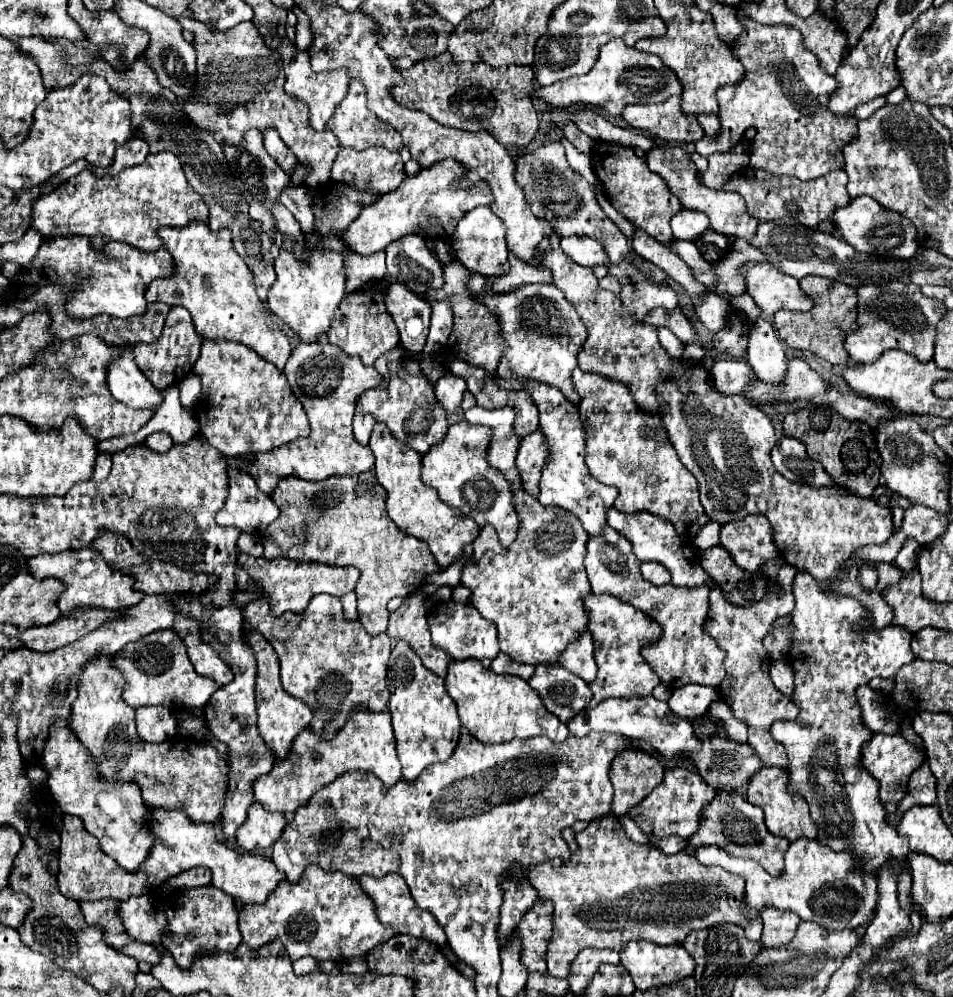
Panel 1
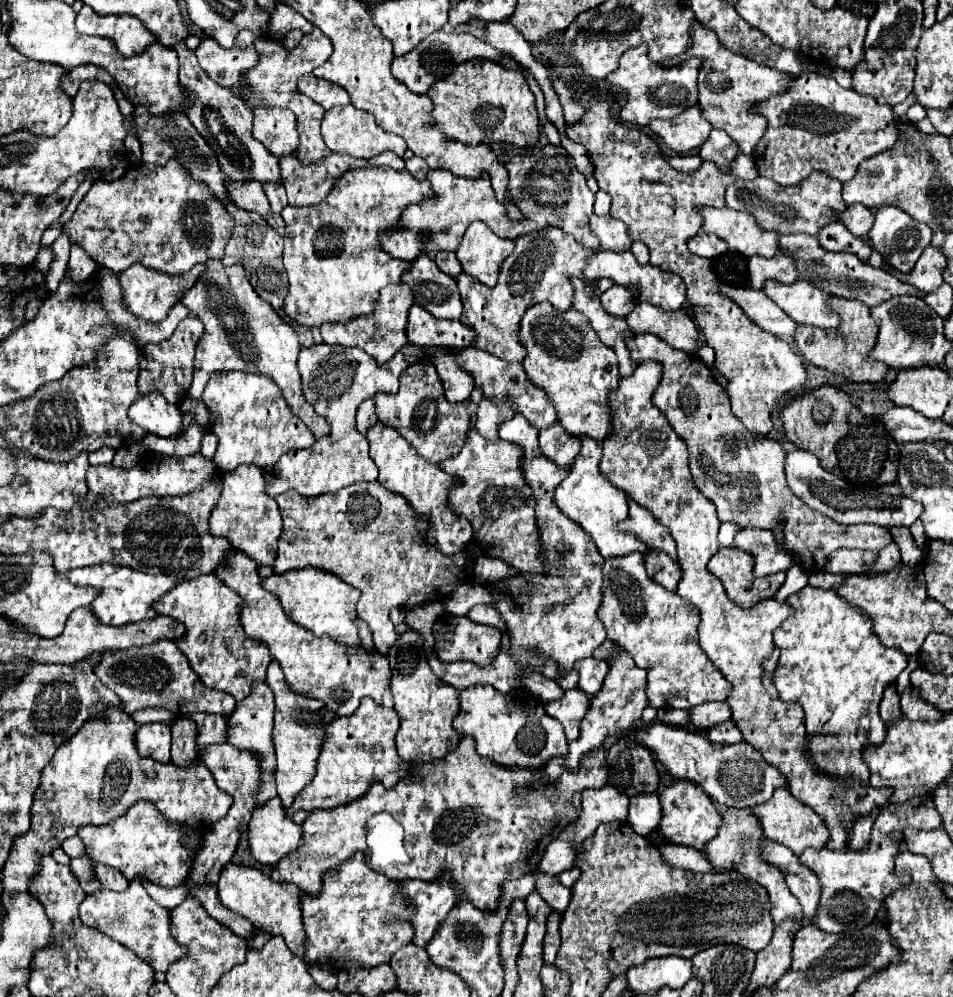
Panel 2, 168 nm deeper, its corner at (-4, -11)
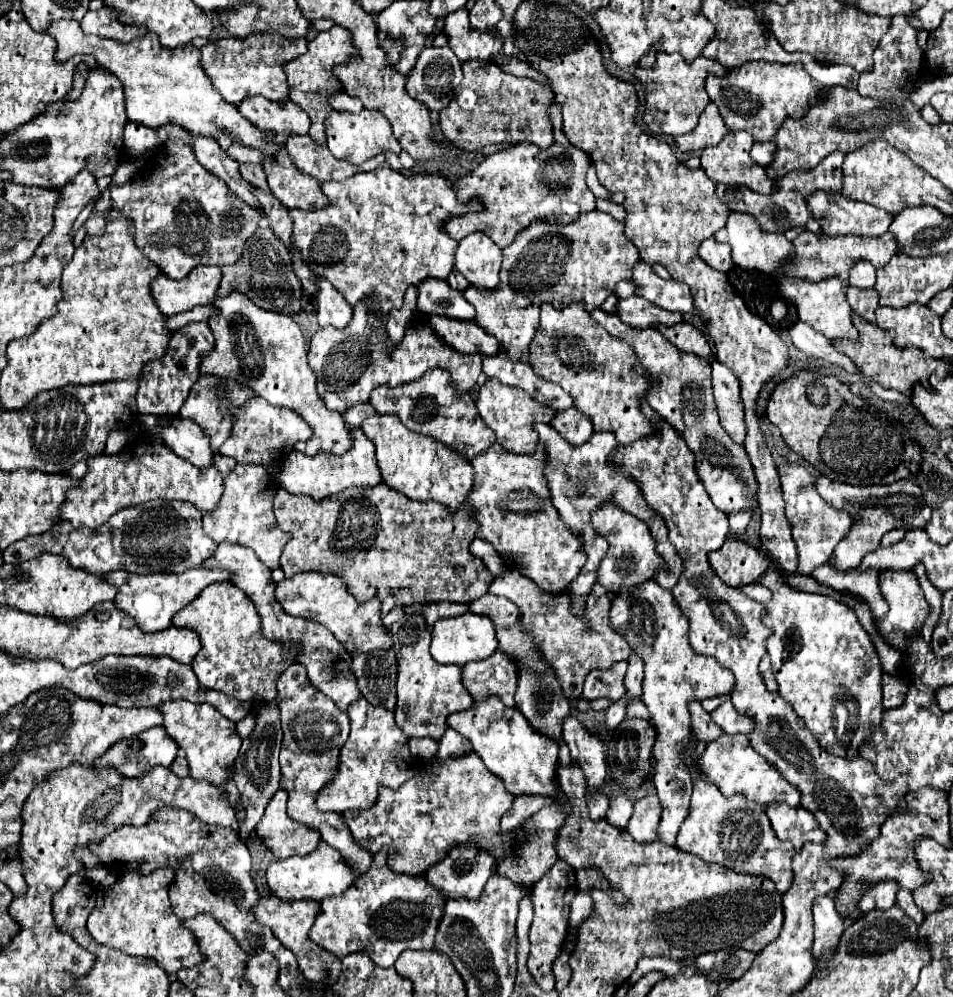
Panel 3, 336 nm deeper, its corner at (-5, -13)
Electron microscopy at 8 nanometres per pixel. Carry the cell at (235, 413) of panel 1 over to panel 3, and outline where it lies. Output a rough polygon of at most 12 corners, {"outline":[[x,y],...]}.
{"outline":[[261,397],[233,409],[219,453],[237,463],[285,459],[309,425]]}

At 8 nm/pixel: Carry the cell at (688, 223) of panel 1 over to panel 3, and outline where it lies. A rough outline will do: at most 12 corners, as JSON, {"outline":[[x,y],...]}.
{"outline":[[705,239],[699,257],[717,271],[733,267],[731,249],[715,239]]}

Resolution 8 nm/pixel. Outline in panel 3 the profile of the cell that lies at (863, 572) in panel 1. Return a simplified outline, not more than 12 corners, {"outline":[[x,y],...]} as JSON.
{"outline":[[885,571],[889,613],[877,629],[903,651],[929,615],[917,575]]}

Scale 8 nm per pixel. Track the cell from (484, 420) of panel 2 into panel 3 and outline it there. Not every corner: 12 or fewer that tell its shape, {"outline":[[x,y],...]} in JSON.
{"outline":[[495,377],[481,385],[475,407],[513,453],[533,453],[533,425],[555,411]]}

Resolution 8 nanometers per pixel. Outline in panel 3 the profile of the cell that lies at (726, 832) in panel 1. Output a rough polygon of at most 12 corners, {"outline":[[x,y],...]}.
{"outline":[[831,897],[813,903],[813,957],[833,957],[845,931],[845,919]]}

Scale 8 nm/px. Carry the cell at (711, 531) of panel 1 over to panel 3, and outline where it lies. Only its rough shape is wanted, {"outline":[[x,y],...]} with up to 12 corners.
{"outline":[[753,509],[729,515],[731,533],[743,533]]}

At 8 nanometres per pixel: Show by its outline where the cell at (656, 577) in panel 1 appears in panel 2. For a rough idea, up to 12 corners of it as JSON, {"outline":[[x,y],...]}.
{"outline":[[662,551],[646,555],[654,583],[676,591],[680,565]]}

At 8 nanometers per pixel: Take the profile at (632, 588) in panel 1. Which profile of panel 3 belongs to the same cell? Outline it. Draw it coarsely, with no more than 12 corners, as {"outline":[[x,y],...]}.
{"outline":[[671,591],[613,597],[611,625],[645,659],[641,699],[657,729],[659,841],[689,815],[689,697],[735,677],[697,655]]}

